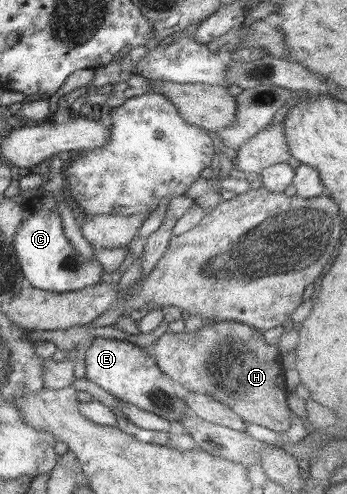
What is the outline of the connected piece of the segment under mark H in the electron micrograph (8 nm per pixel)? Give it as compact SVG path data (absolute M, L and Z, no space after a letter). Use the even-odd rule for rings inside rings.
M233 321L210 322L193 332L163 333L148 349L160 372L178 388L189 392L212 396L222 405L227 405L244 423L258 424L273 432L285 432L294 419L286 405L289 392L282 382L283 369L279 361L279 349L266 345L262 332L253 327Z

